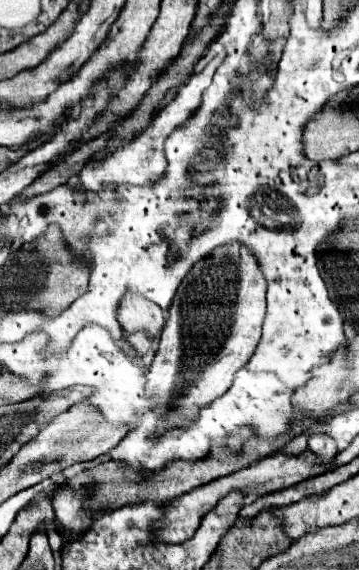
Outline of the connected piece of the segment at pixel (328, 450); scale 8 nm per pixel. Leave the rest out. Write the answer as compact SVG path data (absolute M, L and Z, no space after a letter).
M309 434L309 440L307 440L307 446L311 450L317 450L317 454L321 454L321 466L317 468L317 472L325 472L323 468L333 462L335 454L337 454L337 444L331 436L327 434Z

